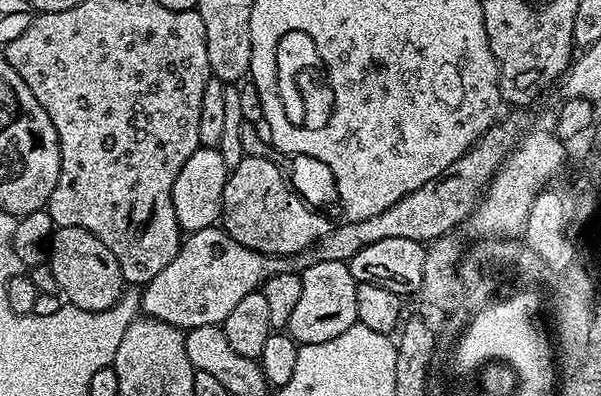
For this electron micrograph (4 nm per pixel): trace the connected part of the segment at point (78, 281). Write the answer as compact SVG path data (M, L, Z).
M70 226L69 228L56 228L53 231L52 239L48 245L48 254L46 262L52 268L54 278L58 282L60 292L66 297L67 303L74 308L82 310L90 310L91 312L101 312L102 310L110 310L120 297L126 291L125 281L120 275L120 267L118 266L118 258L114 258L114 254L110 254L110 250L106 250L106 242L102 242L94 234L90 234L90 230L82 230L78 226Z

